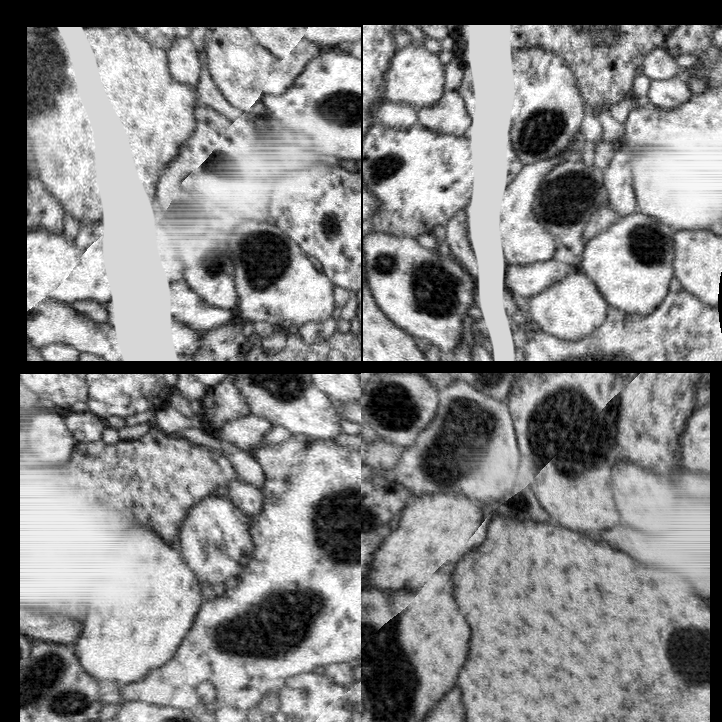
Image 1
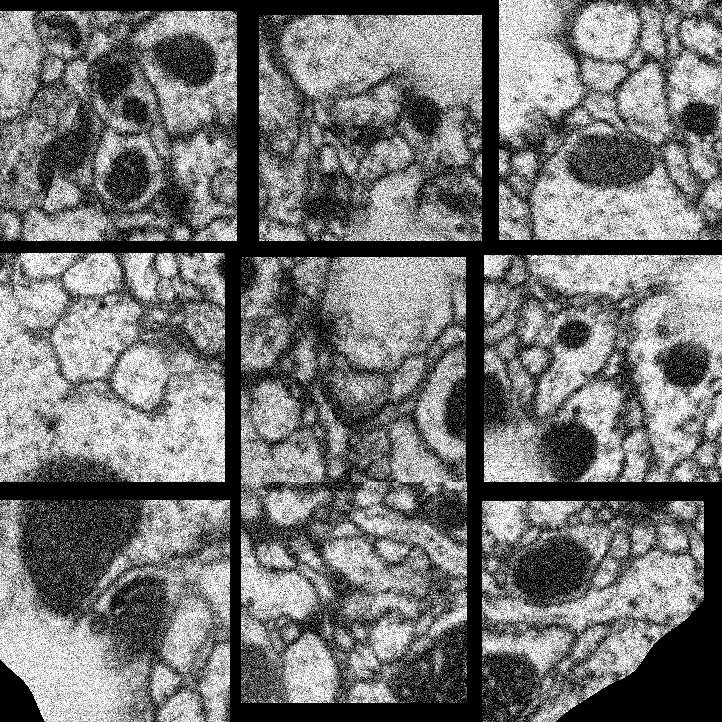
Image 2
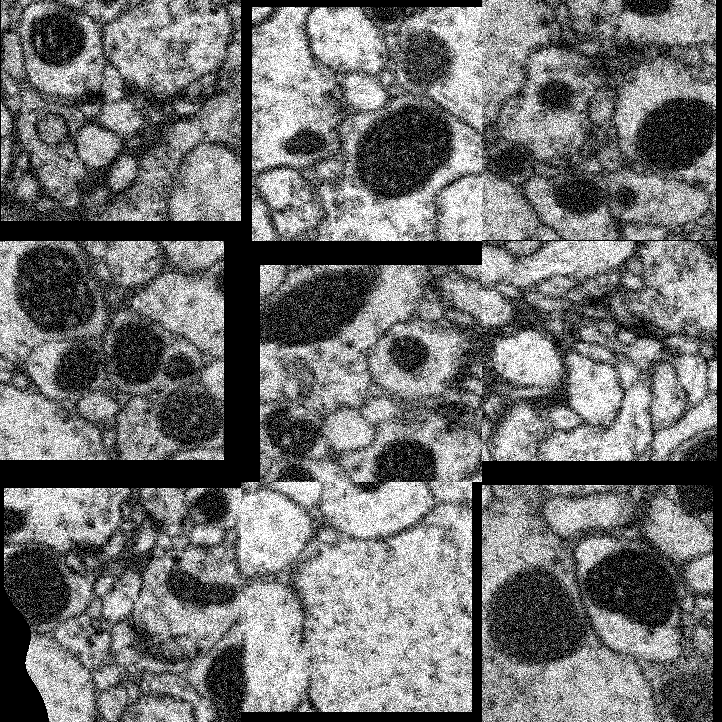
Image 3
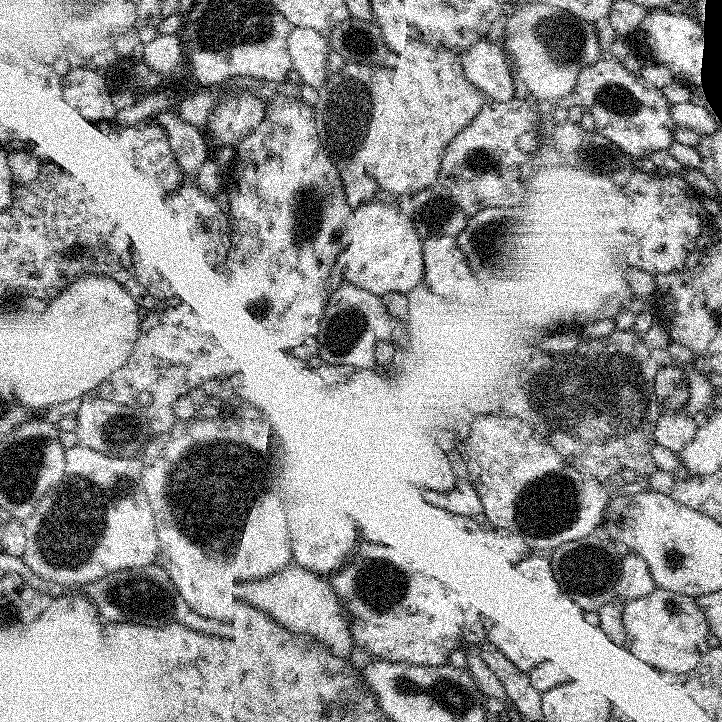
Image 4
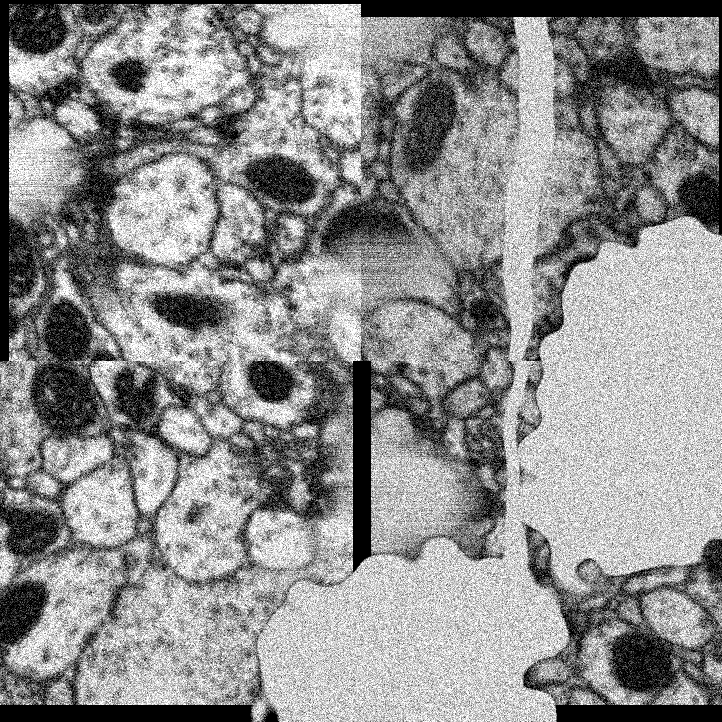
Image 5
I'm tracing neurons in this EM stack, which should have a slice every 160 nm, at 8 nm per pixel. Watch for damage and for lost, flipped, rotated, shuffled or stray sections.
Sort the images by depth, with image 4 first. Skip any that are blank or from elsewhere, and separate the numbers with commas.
4, 1, 3, 5, 2

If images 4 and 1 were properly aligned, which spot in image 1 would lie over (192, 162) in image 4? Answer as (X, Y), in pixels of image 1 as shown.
(218, 473)

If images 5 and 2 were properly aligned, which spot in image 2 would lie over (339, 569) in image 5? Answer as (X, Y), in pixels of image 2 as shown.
(166, 445)

